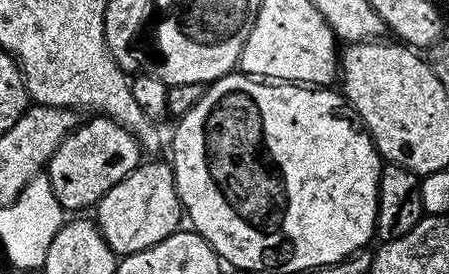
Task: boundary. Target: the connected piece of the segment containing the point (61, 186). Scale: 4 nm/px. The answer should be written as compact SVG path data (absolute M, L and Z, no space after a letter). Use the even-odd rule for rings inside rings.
M95 115L92 121L76 124L75 130L53 151L47 160L45 176L57 195L64 211L87 209L98 206L103 198L121 179L125 179L141 164L141 146L139 140L122 125L110 117ZM91 205L91 206L90 206Z

